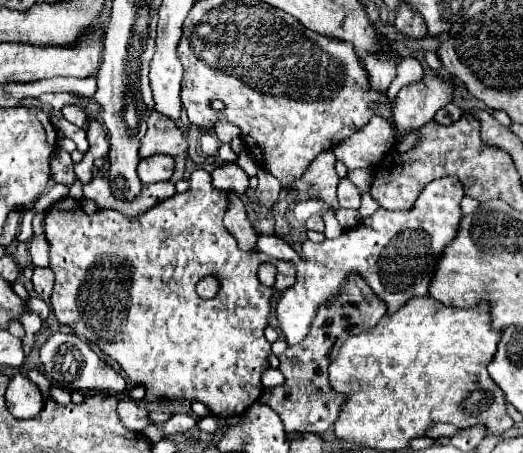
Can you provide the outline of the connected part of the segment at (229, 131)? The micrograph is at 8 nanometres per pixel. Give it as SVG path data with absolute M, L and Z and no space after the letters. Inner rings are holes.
M216 122L214 134L216 134L216 138L224 144L224 138L226 138L226 140L232 140L232 138L236 138L236 136L240 134L240 130L234 128L230 122Z

